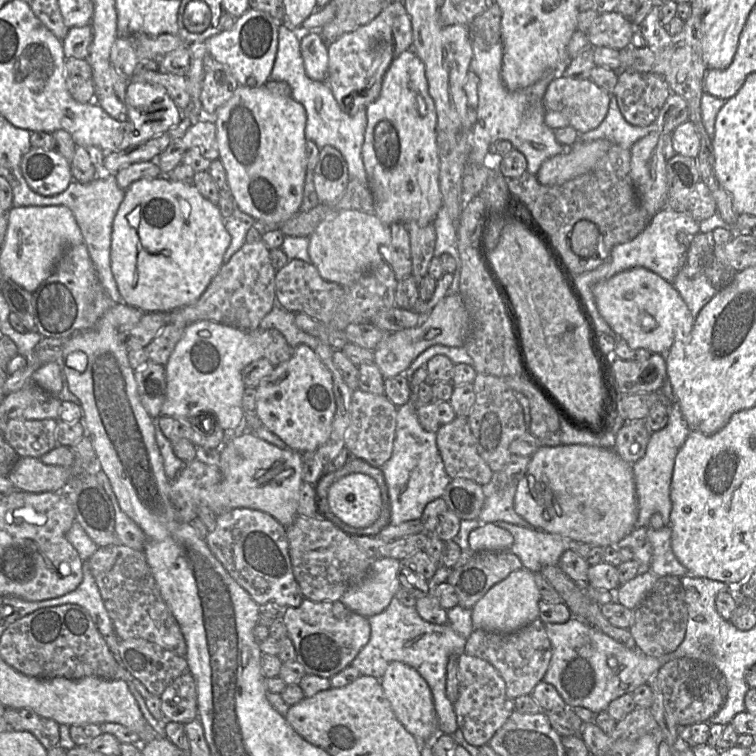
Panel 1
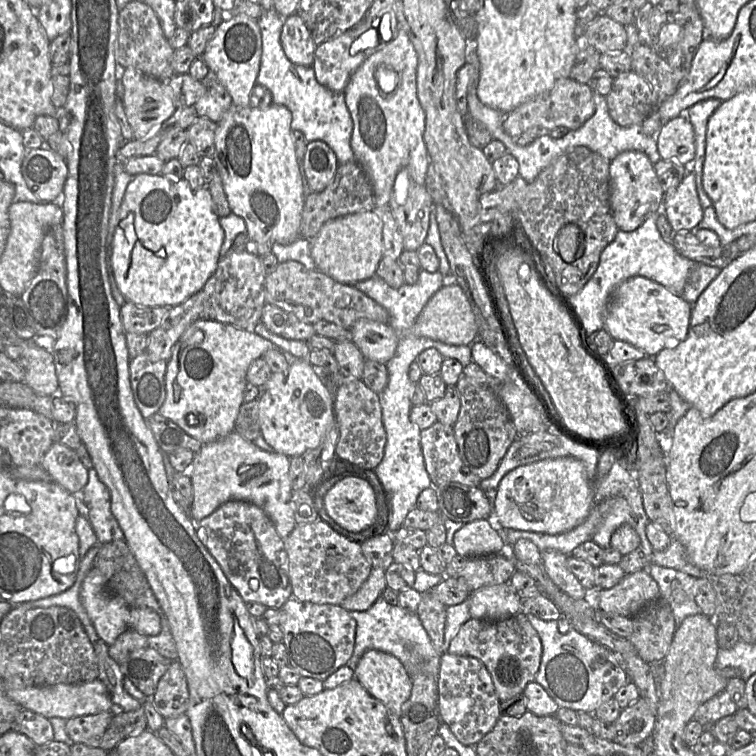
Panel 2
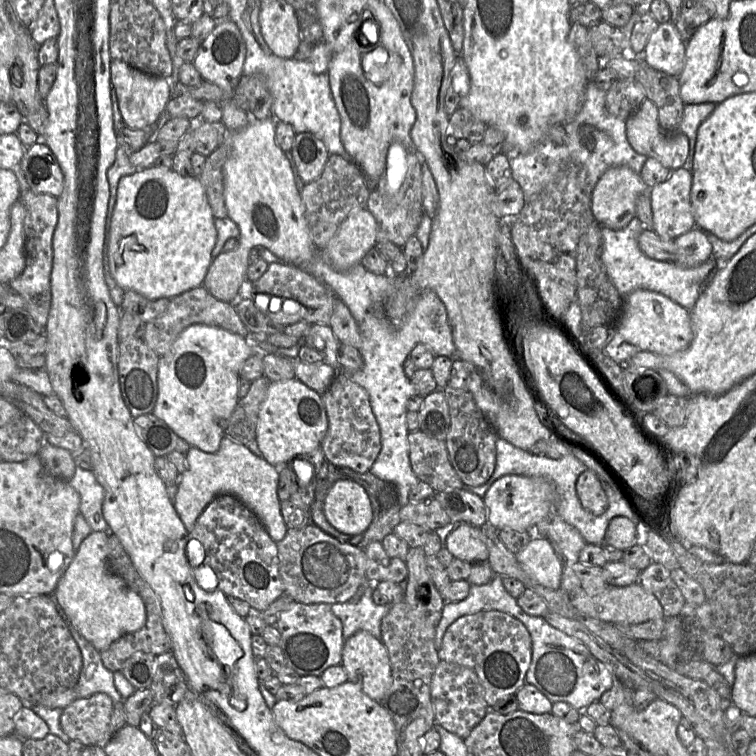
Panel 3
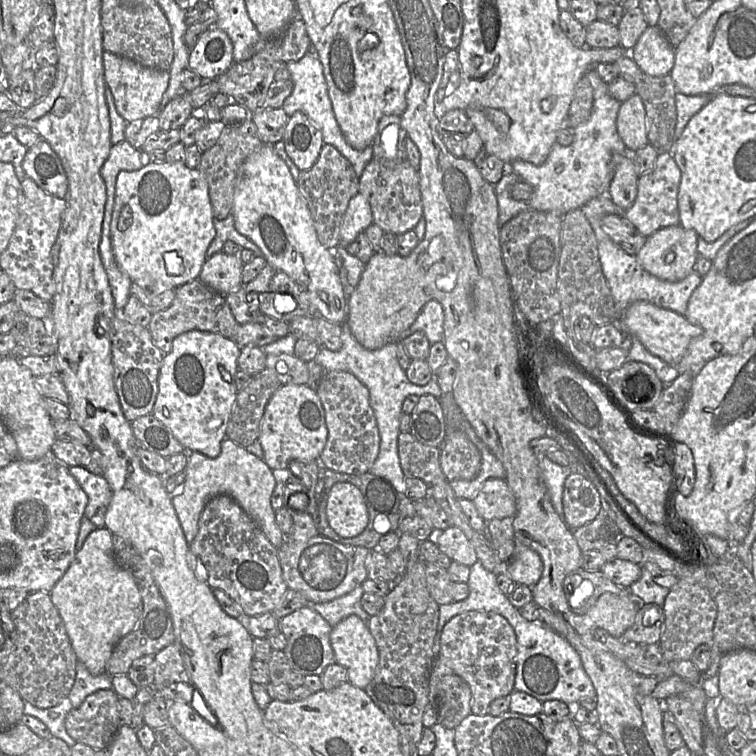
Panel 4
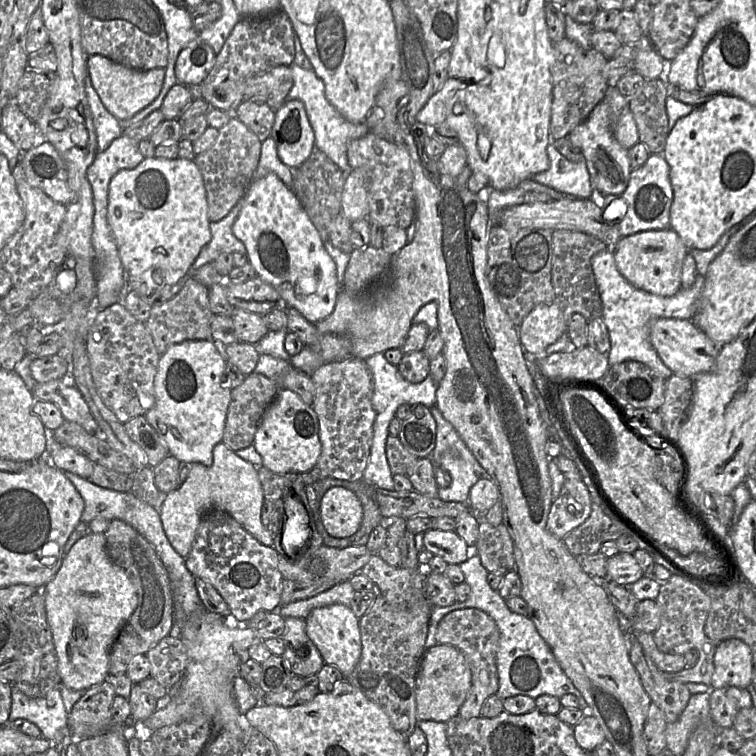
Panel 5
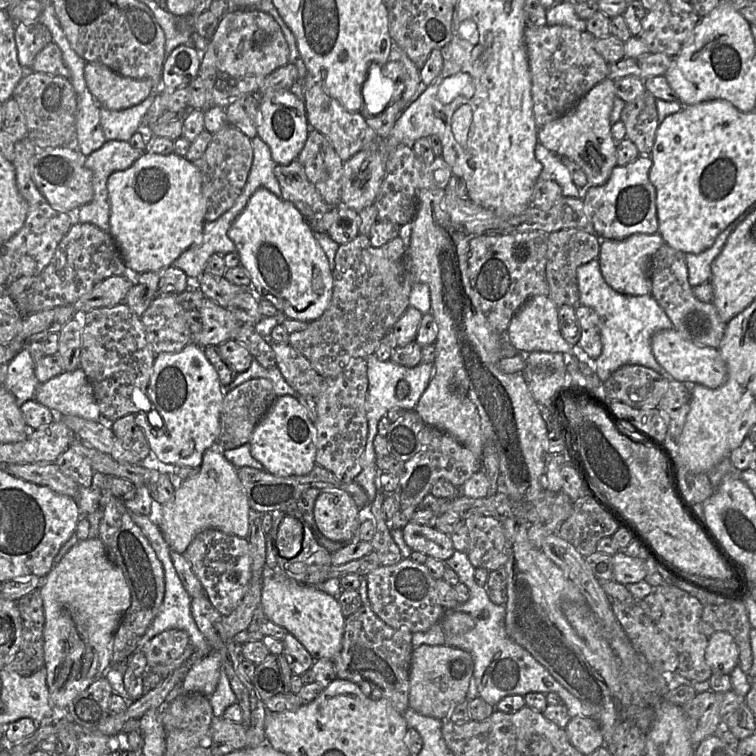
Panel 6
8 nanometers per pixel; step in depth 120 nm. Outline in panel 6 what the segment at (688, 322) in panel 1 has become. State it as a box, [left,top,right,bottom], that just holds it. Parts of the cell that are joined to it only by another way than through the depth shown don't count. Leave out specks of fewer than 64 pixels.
[651,328,727,389]

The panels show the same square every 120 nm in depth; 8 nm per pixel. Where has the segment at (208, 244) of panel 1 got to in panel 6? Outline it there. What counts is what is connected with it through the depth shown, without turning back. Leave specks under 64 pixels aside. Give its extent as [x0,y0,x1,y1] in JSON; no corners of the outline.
[107,152,205,275]

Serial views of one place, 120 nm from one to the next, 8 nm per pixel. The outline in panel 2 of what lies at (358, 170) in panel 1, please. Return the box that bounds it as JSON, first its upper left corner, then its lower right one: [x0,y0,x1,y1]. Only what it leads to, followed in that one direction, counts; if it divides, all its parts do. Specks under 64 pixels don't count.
[257,9,356,164]

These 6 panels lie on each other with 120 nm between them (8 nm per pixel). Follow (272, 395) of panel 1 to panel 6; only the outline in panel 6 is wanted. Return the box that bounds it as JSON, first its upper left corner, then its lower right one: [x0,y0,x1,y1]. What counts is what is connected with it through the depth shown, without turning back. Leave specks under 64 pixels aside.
[250,396,316,477]

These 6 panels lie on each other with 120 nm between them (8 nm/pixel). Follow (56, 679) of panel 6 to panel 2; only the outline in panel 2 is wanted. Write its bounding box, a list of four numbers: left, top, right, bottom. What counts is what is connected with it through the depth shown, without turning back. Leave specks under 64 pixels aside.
[80,567,160,646]

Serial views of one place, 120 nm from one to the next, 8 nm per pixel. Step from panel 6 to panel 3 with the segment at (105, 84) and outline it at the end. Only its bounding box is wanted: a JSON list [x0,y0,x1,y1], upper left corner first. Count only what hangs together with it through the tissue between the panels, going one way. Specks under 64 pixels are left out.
[110,59,172,129]

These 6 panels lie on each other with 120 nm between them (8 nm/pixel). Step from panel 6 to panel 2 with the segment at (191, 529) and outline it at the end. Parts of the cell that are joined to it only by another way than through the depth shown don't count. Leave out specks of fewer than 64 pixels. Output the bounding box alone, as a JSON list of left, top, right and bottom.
[189,431,297,539]

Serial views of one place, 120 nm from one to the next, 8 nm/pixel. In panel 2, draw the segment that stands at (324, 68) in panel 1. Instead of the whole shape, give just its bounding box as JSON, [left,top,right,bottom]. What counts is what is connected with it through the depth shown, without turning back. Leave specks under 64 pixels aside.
[280,14,317,67]

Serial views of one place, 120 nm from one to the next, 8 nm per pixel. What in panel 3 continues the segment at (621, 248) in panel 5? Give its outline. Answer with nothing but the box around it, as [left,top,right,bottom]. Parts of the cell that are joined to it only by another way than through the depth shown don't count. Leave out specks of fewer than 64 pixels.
[674,226,712,267]

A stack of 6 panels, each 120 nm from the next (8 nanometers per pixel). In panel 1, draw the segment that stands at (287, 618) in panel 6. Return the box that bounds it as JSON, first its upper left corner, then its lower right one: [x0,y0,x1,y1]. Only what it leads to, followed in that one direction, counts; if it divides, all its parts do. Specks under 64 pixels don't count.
[380,661,440,740]

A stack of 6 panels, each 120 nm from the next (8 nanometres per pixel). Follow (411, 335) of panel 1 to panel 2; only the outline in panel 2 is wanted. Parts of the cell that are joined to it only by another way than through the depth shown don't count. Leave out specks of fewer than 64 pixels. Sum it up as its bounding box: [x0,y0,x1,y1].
[350,283,478,364]

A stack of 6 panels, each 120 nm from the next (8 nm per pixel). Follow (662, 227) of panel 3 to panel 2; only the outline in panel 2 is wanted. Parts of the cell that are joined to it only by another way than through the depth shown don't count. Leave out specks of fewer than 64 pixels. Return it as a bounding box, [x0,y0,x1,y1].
[661,171,703,233]

